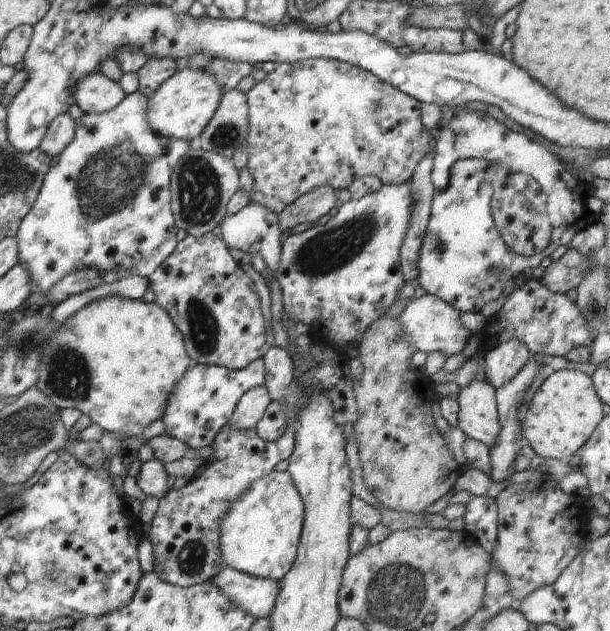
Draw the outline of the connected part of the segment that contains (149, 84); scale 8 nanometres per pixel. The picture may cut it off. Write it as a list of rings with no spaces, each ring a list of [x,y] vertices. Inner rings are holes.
[[[151,57],[137,72],[138,91],[150,99],[177,70],[176,59]]]

